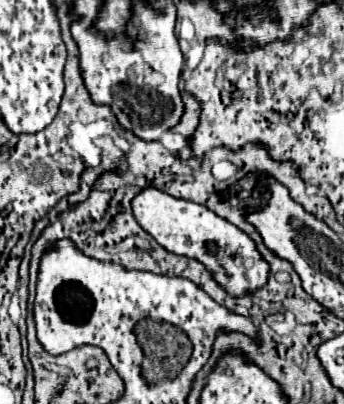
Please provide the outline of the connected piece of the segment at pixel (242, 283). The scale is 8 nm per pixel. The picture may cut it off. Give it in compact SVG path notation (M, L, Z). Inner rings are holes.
M148 188L148 190L142 190L132 200L132 210L138 224L148 234L152 234L162 248L166 248L172 254L202 262L206 270L214 276L216 284L222 286L228 296L236 296L236 298L248 296L260 290L268 282L270 268L268 268L268 262L256 250L254 240L248 234L244 234L240 228L230 224L228 220L216 216L206 206L184 202L156 188ZM210 244L216 246L216 252L208 250Z

